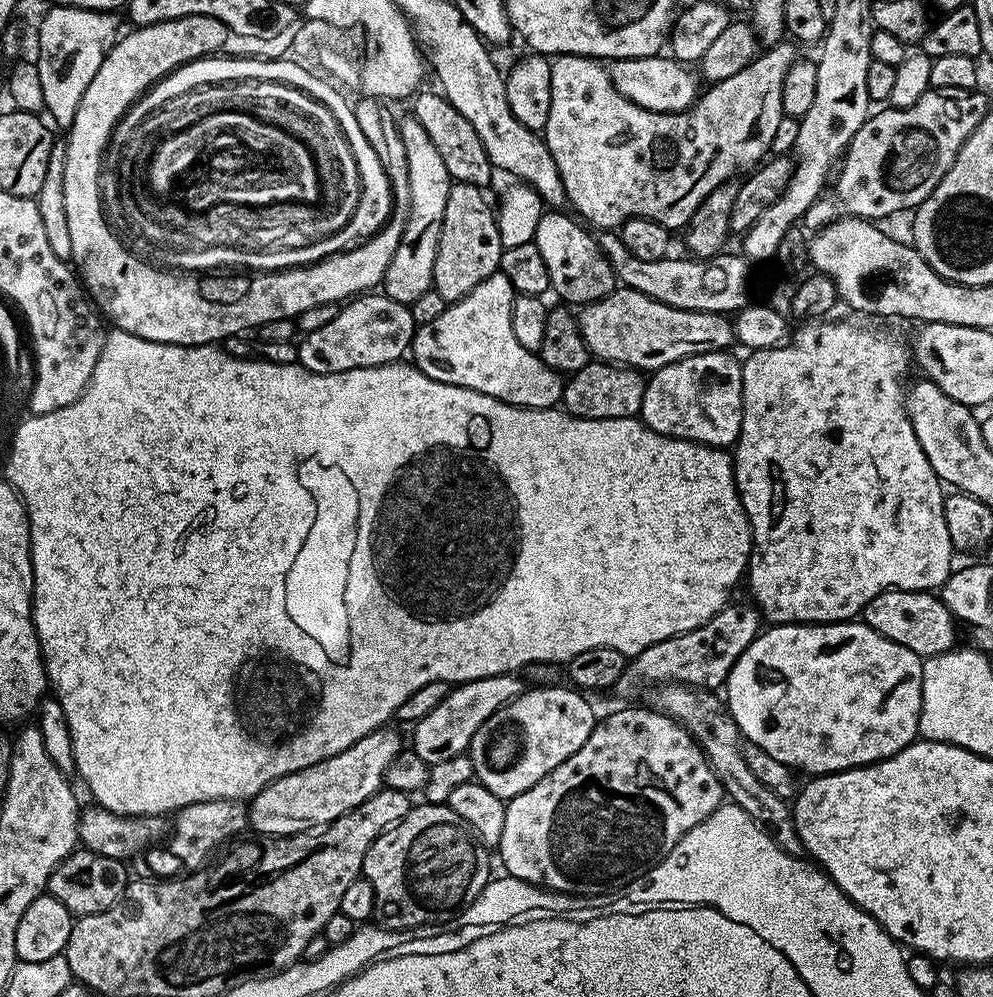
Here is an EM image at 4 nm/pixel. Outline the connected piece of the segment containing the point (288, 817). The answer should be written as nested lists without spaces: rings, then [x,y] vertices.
[[[385,726],[354,742],[354,746],[322,762],[314,762],[314,766],[306,766],[306,770],[270,782],[247,805],[248,828],[267,838],[296,836],[299,832],[323,828],[325,824],[342,818],[342,814],[362,806],[366,798],[385,787],[386,770],[401,750],[399,734],[392,726]]]

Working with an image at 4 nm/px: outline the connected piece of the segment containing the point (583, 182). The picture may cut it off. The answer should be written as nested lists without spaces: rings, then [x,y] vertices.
[[[781,39],[780,43],[771,45],[767,50],[764,50],[768,52],[761,51],[755,60],[751,60],[742,70],[738,70],[738,74],[733,74],[730,78],[722,78],[722,82],[711,85],[707,89],[709,92],[705,96],[703,93],[696,103],[691,104],[685,112],[651,112],[634,102],[630,102],[625,96],[618,94],[607,67],[591,56],[555,57],[551,61],[552,69],[550,70],[550,114],[546,117],[542,139],[554,158],[554,166],[558,166],[558,174],[562,178],[562,186],[564,187],[564,199],[569,205],[572,203],[573,209],[571,208],[571,211],[585,225],[596,230],[619,229],[620,225],[632,220],[635,216],[650,218],[669,230],[683,229],[694,212],[698,210],[699,204],[712,190],[717,188],[719,184],[724,184],[733,179],[739,168],[751,169],[753,166],[759,165],[769,155],[774,142],[774,134],[778,130],[778,122],[782,122],[782,118],[785,116],[782,110],[782,86],[786,82],[786,74],[793,68],[798,59],[795,47],[797,48],[797,45],[791,39]]]

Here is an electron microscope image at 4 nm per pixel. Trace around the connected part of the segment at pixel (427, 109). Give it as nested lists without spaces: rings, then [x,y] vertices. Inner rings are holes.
[[[417,91],[411,97],[410,112],[416,117],[422,130],[426,130],[430,142],[434,142],[453,181],[461,184],[473,184],[481,190],[487,189],[487,184],[491,182],[492,175],[494,175],[494,169],[486,154],[486,146],[482,146],[482,138],[478,138],[474,126],[470,126],[470,122],[466,122],[466,118],[462,118],[462,114],[458,114],[458,110],[454,110],[451,102],[439,91],[424,91]]]

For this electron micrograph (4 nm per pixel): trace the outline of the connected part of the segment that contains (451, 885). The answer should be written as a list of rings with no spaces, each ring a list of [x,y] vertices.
[[[427,802],[417,803],[408,813],[406,818],[402,818],[402,822],[398,822],[393,828],[387,828],[377,840],[372,843],[370,850],[366,850],[366,858],[364,859],[363,879],[370,882],[370,886],[374,886],[374,920],[381,928],[386,928],[390,932],[397,934],[408,934],[413,930],[424,930],[427,924],[436,924],[432,926],[448,926],[455,921],[457,916],[465,912],[474,902],[474,898],[478,898],[478,894],[486,887],[490,879],[488,873],[488,856],[489,849],[485,848],[472,831],[471,826],[458,814],[454,814],[454,810],[450,810],[447,804],[430,804]]]

